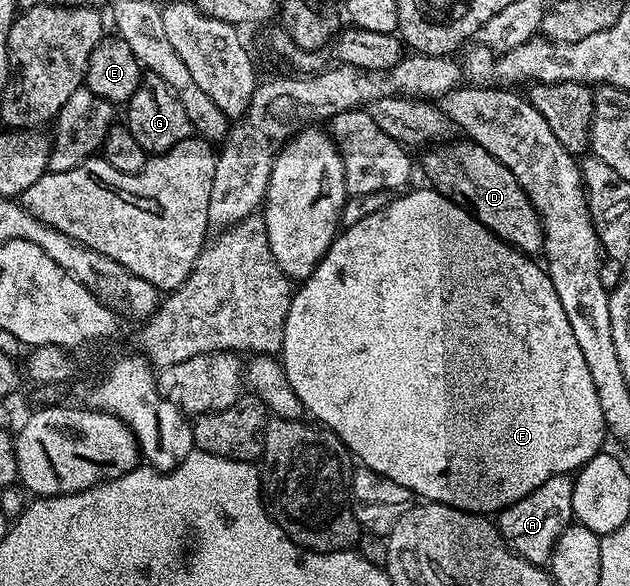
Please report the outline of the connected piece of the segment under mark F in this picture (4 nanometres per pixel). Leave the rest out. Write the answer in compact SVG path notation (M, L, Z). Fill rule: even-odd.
M424 186L424 188L417 189L416 192L411 191L404 191L402 194L388 199L387 205L381 210L377 210L377 214L369 214L369 218L361 218L361 222L353 222L346 225L336 235L335 241L324 254L323 261L315 267L310 278L302 281L294 289L291 305L289 306L289 314L285 318L285 338L283 339L283 351L281 353L283 372L287 376L289 386L295 391L299 401L303 403L304 409L308 413L312 412L316 416L312 417L328 432L333 432L335 437L346 446L348 453L356 461L359 459L362 467L373 470L377 474L397 482L397 486L405 486L412 494L422 498L424 501L453 506L454 508L459 508L462 512L498 514L513 502L525 498L525 494L533 494L533 490L537 490L537 486L541 486L541 482L549 482L549 478L554 476L565 476L574 473L595 455L604 451L603 440L606 441L608 435L605 418L601 414L601 402L597 402L597 386L593 386L593 377L589 375L589 366L585 362L585 357L581 354L581 350L577 347L577 338L573 335L573 330L569 326L569 318L565 318L565 309L561 306L561 298L557 298L557 290L553 290L553 282L549 278L546 267L542 263L534 264L531 261L534 259L530 255L524 254L519 249L512 248L511 245L503 240L497 239L484 224L477 222L477 218L470 216L464 208L457 206L449 198L445 198L441 193L435 191L434 188Z

